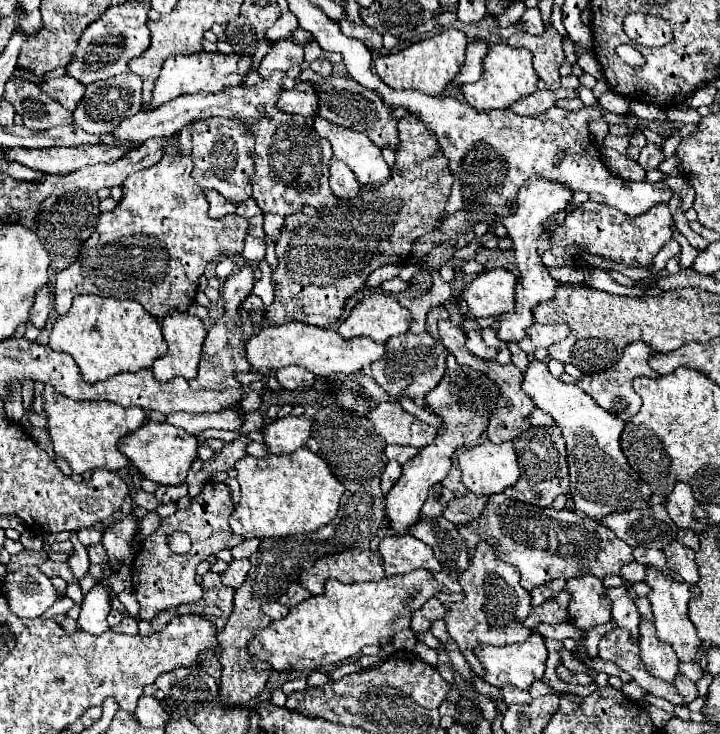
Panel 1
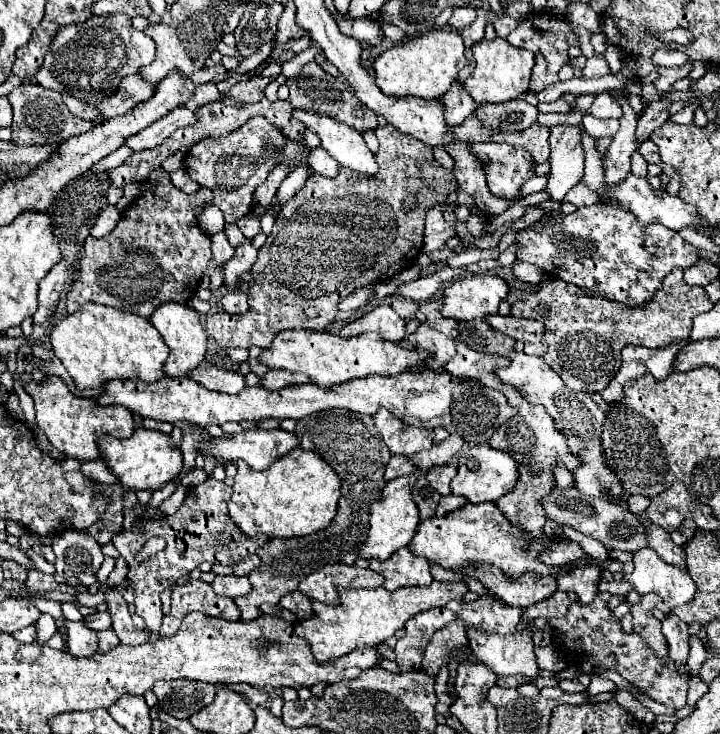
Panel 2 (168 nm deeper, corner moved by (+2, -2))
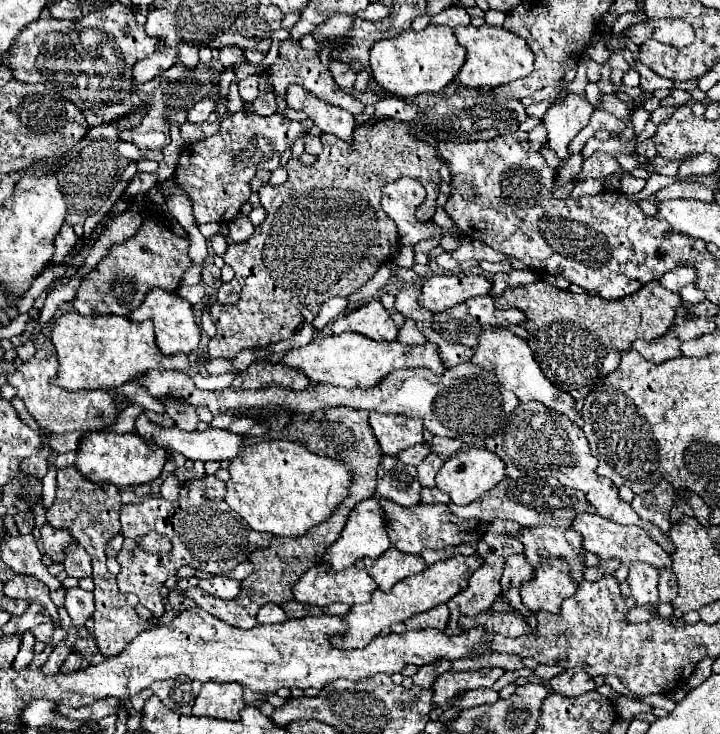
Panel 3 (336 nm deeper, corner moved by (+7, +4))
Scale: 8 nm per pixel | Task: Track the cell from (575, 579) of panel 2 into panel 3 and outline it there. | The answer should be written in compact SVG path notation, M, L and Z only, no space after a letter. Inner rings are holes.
M533 526L521 528L515 532L515 538L525 546L527 560L537 566L543 556L563 556L569 560L571 576L579 584L583 582L583 568L581 562L581 536L573 528L559 528L559 526Z

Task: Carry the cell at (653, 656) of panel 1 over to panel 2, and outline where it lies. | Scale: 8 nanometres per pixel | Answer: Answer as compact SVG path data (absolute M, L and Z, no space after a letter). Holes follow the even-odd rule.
M646 594L638 604L632 606L632 618L634 618L634 632L644 638L644 642L652 648L652 652L660 658L668 656L668 642L664 634L660 632L662 624L652 616L652 608L660 604L660 596Z

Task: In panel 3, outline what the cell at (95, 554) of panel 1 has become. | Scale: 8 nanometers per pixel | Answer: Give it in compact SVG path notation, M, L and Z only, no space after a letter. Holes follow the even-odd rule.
M77 542L71 548L67 548L67 556L65 556L63 566L65 566L65 572L73 578L91 576L91 558L85 552L85 548Z

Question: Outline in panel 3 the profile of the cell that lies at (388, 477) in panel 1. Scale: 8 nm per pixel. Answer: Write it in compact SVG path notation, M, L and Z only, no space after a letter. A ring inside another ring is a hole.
M415 444L415 446L411 446L411 448L407 448L407 450L403 450L401 454L399 454L399 460L403 462L403 464L411 464L411 466L419 466L421 464L421 460L427 456L431 452L431 448L429 448L429 444Z

